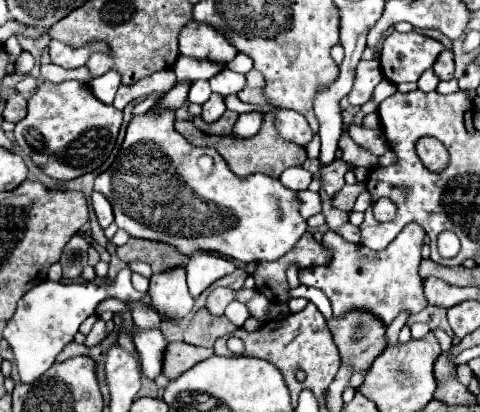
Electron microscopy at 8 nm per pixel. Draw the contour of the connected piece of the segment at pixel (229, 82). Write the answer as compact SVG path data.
M224 68L222 72L218 72L216 76L210 78L210 88L212 92L216 94L222 94L222 96L230 96L230 94L238 94L246 84L246 78L238 72L232 72L228 68Z

